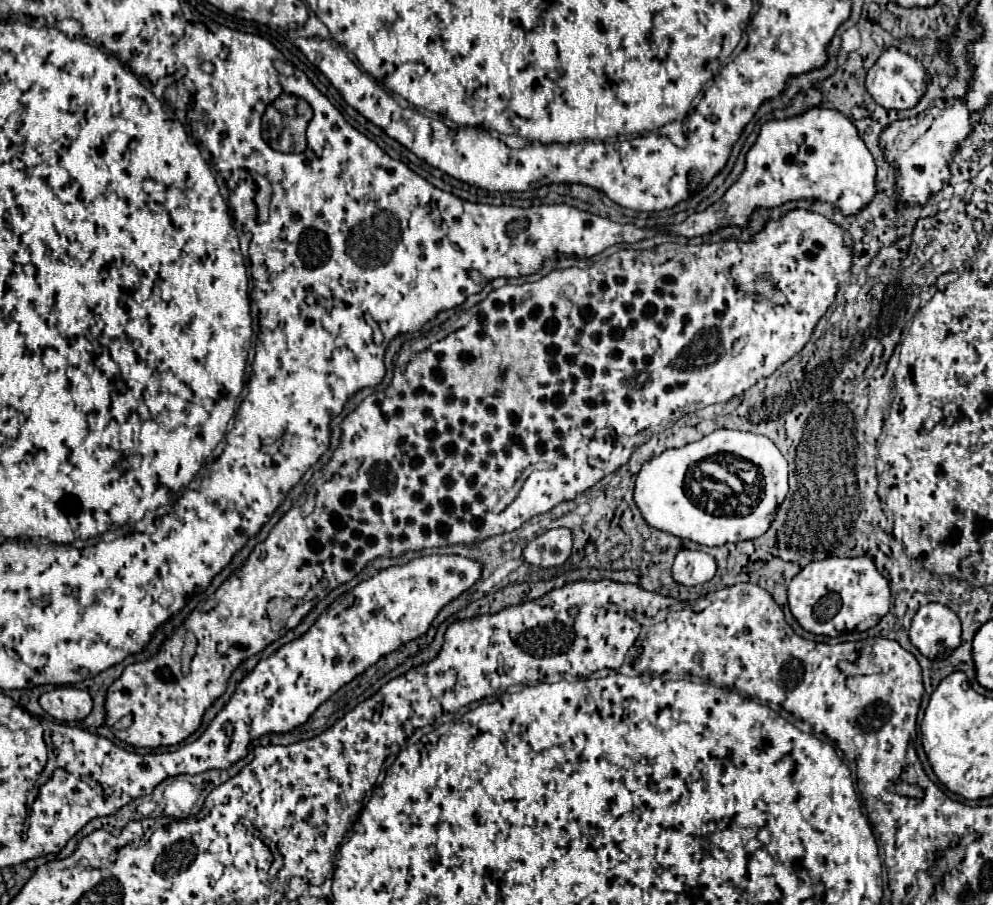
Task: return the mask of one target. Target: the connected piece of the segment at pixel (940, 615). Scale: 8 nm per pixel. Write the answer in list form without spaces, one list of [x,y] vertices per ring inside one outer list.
[[[929,602],[919,608],[909,628],[911,644],[929,660],[947,658],[961,646],[959,616],[943,606]]]

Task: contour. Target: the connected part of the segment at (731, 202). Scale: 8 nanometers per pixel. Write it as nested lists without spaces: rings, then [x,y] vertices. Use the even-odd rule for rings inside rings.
[[[811,108],[797,118],[763,124],[757,142],[747,152],[745,172],[725,196],[705,212],[693,214],[683,224],[665,228],[665,232],[695,238],[715,234],[727,226],[747,228],[749,216],[757,208],[777,208],[793,200],[829,202],[843,216],[857,216],[877,194],[875,176],[875,160],[851,120],[837,110]]]

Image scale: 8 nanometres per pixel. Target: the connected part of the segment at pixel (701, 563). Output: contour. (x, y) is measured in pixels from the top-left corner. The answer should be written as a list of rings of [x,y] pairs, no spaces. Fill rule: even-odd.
[[[679,550],[673,568],[671,568],[671,576],[675,582],[683,584],[683,586],[697,586],[697,584],[705,584],[713,578],[717,566],[713,556],[705,554],[705,552],[693,552],[693,550]]]

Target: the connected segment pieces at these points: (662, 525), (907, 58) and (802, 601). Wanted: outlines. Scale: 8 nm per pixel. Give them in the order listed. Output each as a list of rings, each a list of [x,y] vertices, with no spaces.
[[[715,430],[699,442],[675,450],[665,450],[661,456],[645,462],[635,482],[635,504],[653,528],[683,540],[693,540],[705,546],[755,540],[767,532],[775,520],[777,506],[787,496],[787,472],[785,456],[769,438],[739,430]]]
[[[887,48],[867,72],[867,92],[879,92],[881,100],[887,100],[887,108],[893,110],[915,108],[923,98],[927,84],[931,84],[931,74],[925,70],[925,66],[921,66],[911,54],[897,48]]]
[[[825,558],[811,562],[791,580],[787,594],[791,614],[801,628],[831,638],[873,628],[891,606],[889,584],[869,558]]]

